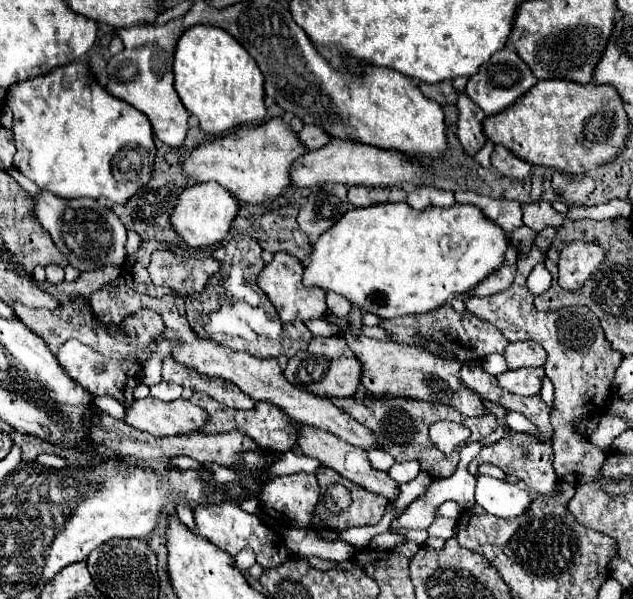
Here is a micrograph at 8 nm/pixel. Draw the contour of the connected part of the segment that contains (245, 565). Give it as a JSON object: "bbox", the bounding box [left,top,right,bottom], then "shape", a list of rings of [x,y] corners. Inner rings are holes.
{"bbox":[235,549,255,573],"shape":[[[243,549],[237,557],[235,557],[235,565],[241,573],[247,573],[251,565],[255,565],[255,553],[251,549]]]}

